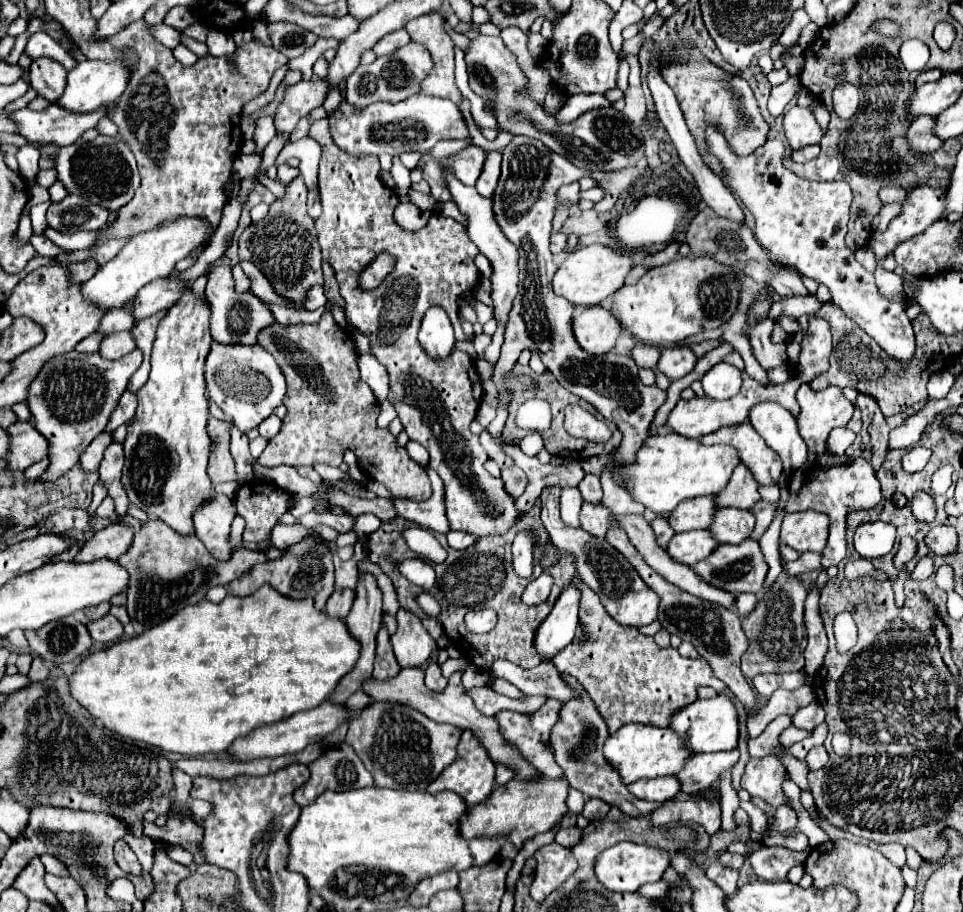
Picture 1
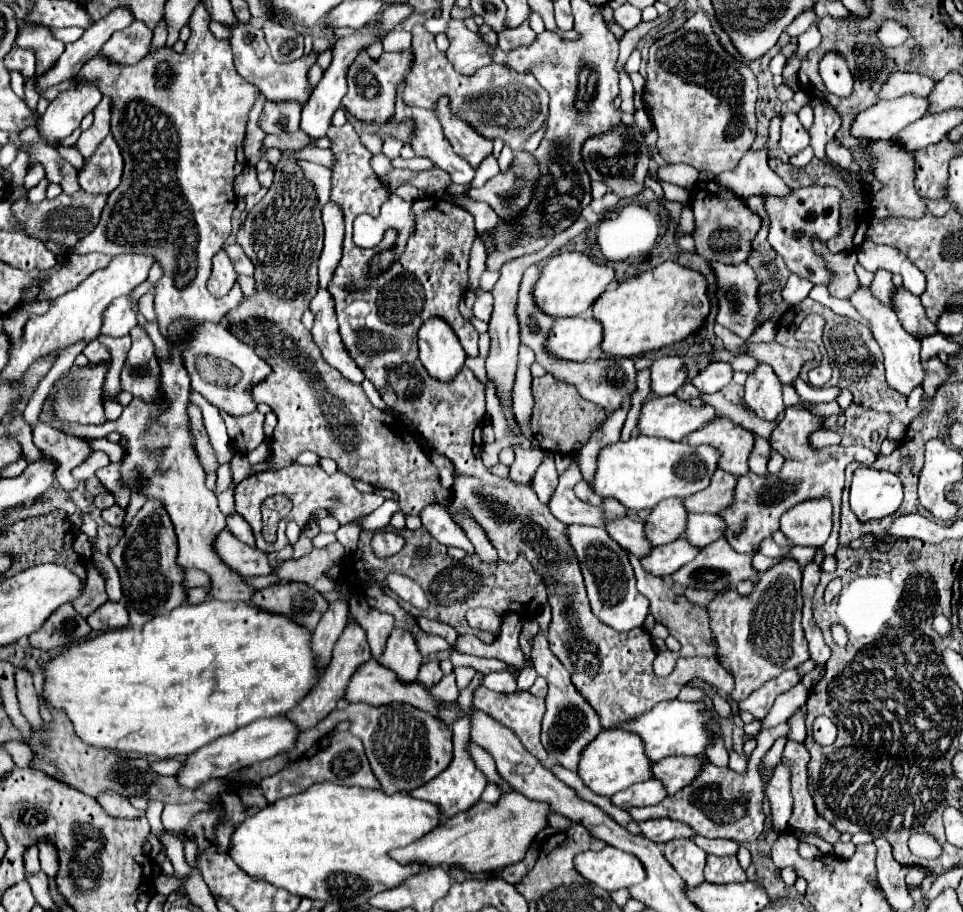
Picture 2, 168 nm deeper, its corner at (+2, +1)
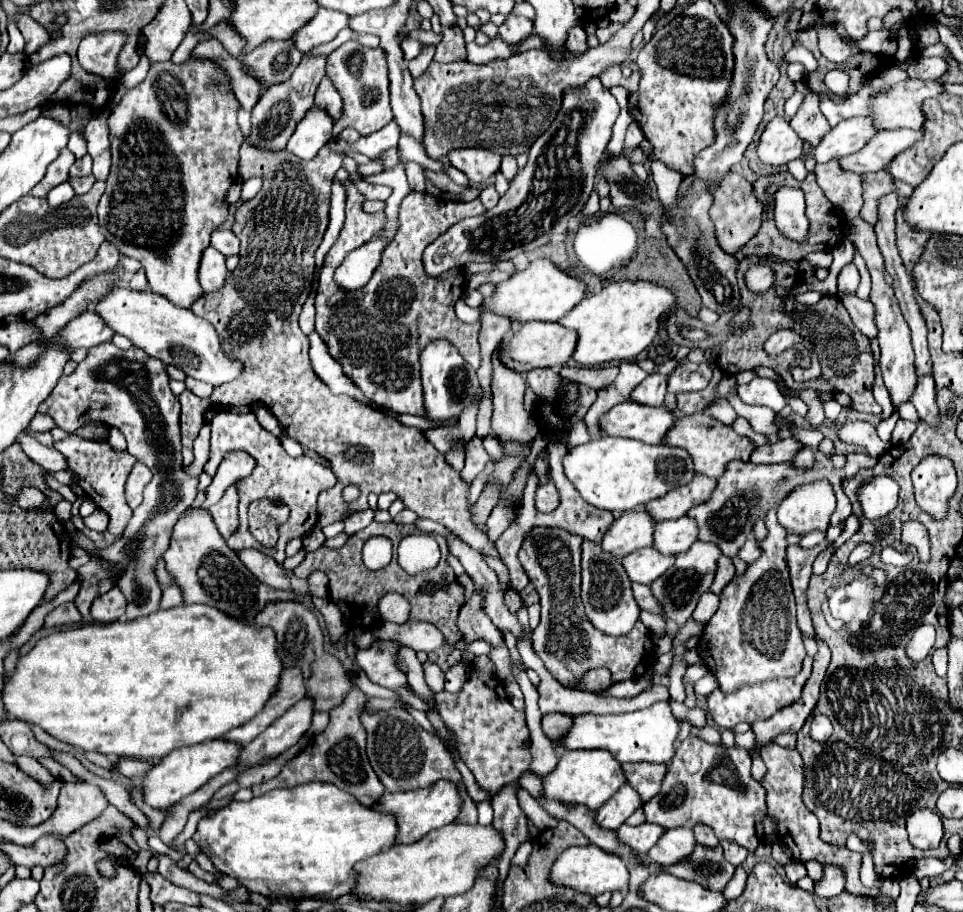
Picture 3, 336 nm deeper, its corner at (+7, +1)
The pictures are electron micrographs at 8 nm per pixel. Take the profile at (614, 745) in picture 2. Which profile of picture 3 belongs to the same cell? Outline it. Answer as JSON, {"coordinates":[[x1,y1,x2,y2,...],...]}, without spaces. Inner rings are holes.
{"coordinates":[[566,750,556,770,542,778,544,792,548,798,568,804,584,804,592,810,598,810,612,794,616,794,616,790,624,782,626,782,624,770,608,750]]}

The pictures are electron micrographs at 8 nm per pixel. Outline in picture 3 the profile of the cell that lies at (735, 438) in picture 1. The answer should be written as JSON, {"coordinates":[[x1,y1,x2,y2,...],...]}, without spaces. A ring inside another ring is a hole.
{"coordinates":[[698,412,692,416,678,418,676,424,672,426,672,430,666,434,664,444,680,446,680,448,688,450,688,454,692,456,692,460,696,464,696,472,702,472,704,476,710,476,710,478,720,478,722,472,726,470,728,462,748,460,750,452,754,450,754,446,750,444,748,438,738,436,730,426,718,422,716,418,708,416,706,412]]}

